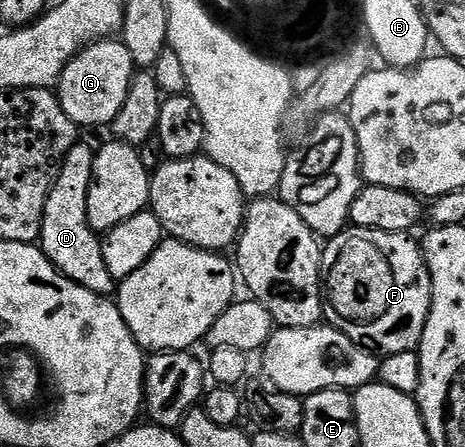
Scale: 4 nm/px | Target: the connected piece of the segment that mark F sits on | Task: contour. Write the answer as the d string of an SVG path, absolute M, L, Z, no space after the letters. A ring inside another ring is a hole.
M348 226L324 244L321 253L323 315L328 326L338 327L364 351L378 356L417 351L433 300L433 286L425 264L425 252L408 234Z

